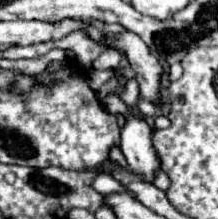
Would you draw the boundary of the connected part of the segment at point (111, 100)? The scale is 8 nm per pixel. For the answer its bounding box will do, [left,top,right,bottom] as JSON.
[102,95,130,114]

